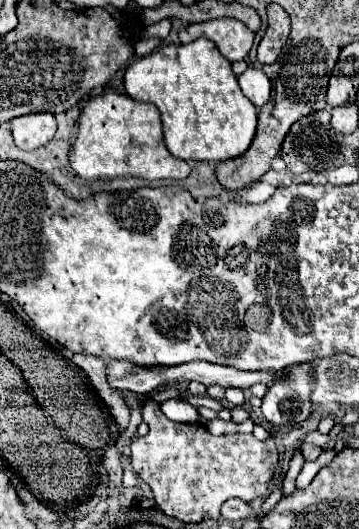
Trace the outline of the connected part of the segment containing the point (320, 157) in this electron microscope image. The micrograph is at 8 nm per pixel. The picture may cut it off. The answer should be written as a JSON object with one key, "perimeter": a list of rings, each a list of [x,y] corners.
{"perimeter":[[[316,110],[308,116],[304,116],[302,120],[298,120],[294,124],[294,128],[290,128],[290,132],[286,134],[286,140],[282,144],[282,150],[280,150],[280,158],[286,162],[286,166],[292,174],[302,174],[308,170],[322,172],[336,164],[338,152],[340,152],[340,146],[336,140],[336,132],[330,126],[330,112]]]}

